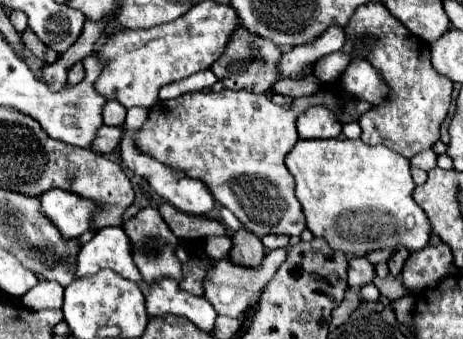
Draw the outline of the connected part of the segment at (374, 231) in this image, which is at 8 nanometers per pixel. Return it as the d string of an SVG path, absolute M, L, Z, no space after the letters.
M299 139L285 159L289 173L295 179L295 195L303 207L307 229L323 237L329 247L335 247L349 257L363 257L375 249L395 249L397 245L409 251L421 251L427 247L431 229L427 215L413 201L411 193L415 183L409 171L409 159L393 153L385 145L365 145L361 139Z

